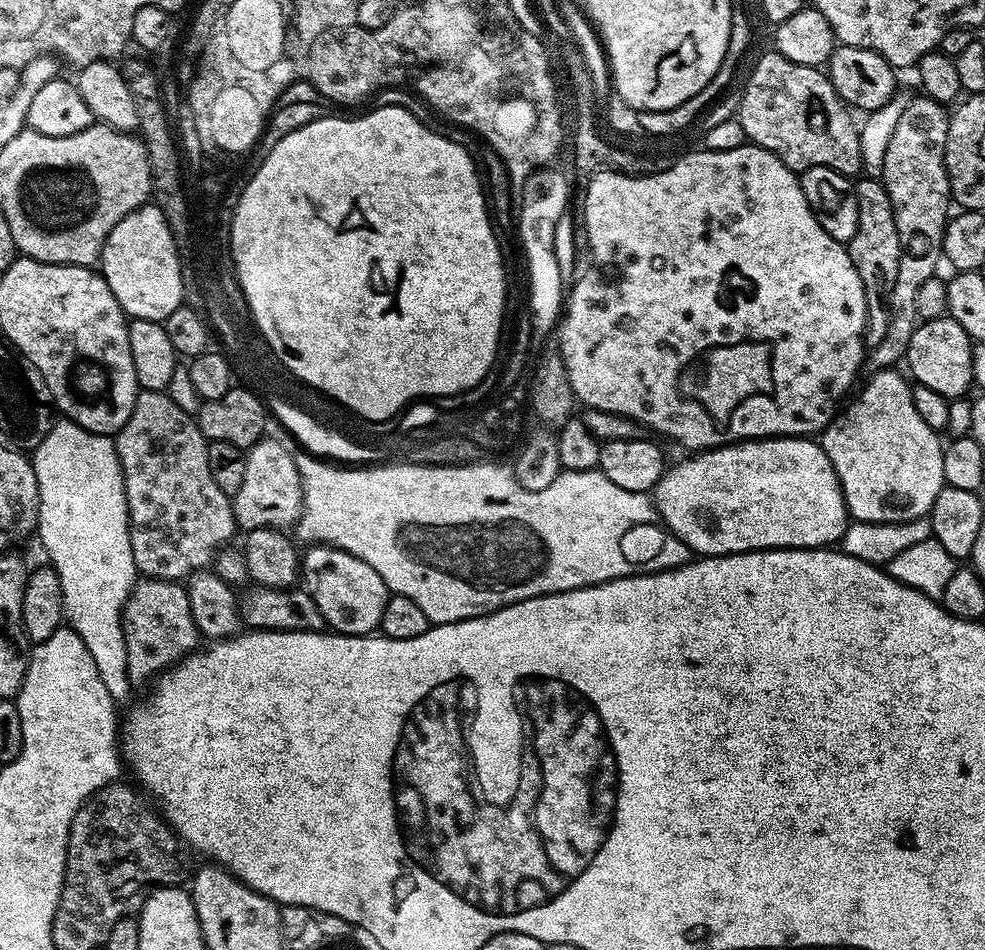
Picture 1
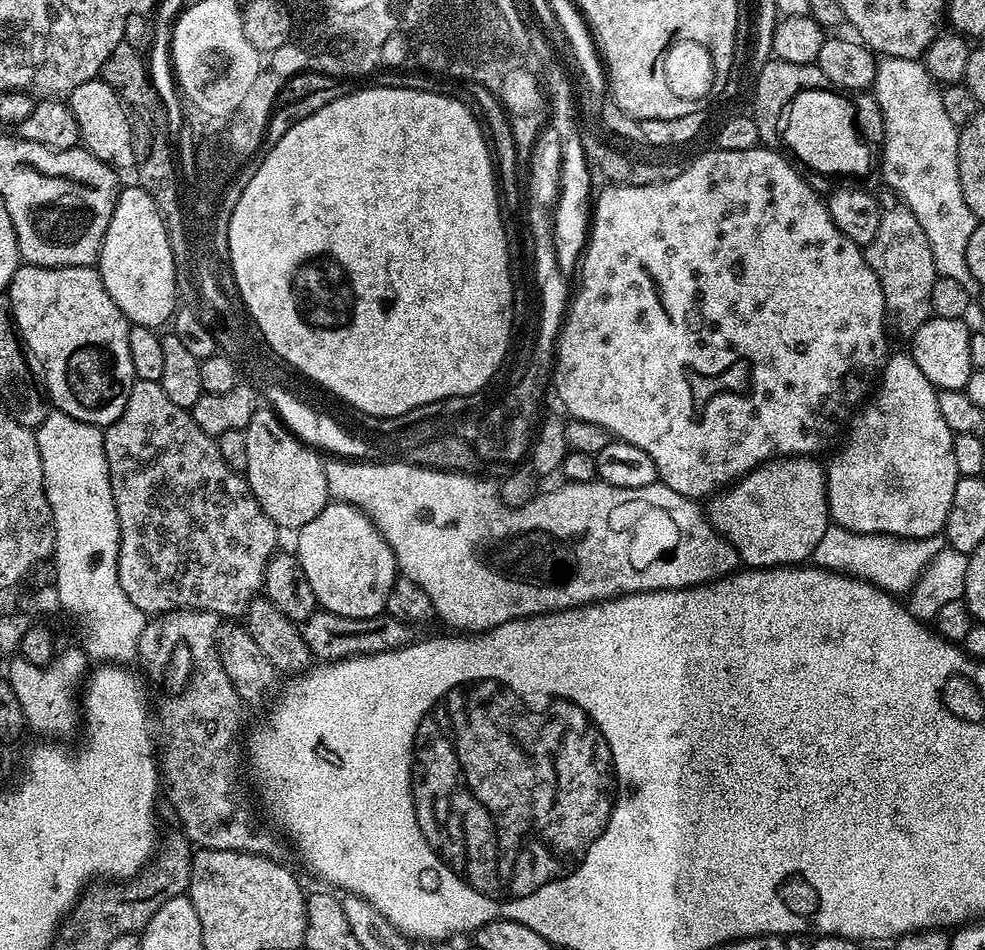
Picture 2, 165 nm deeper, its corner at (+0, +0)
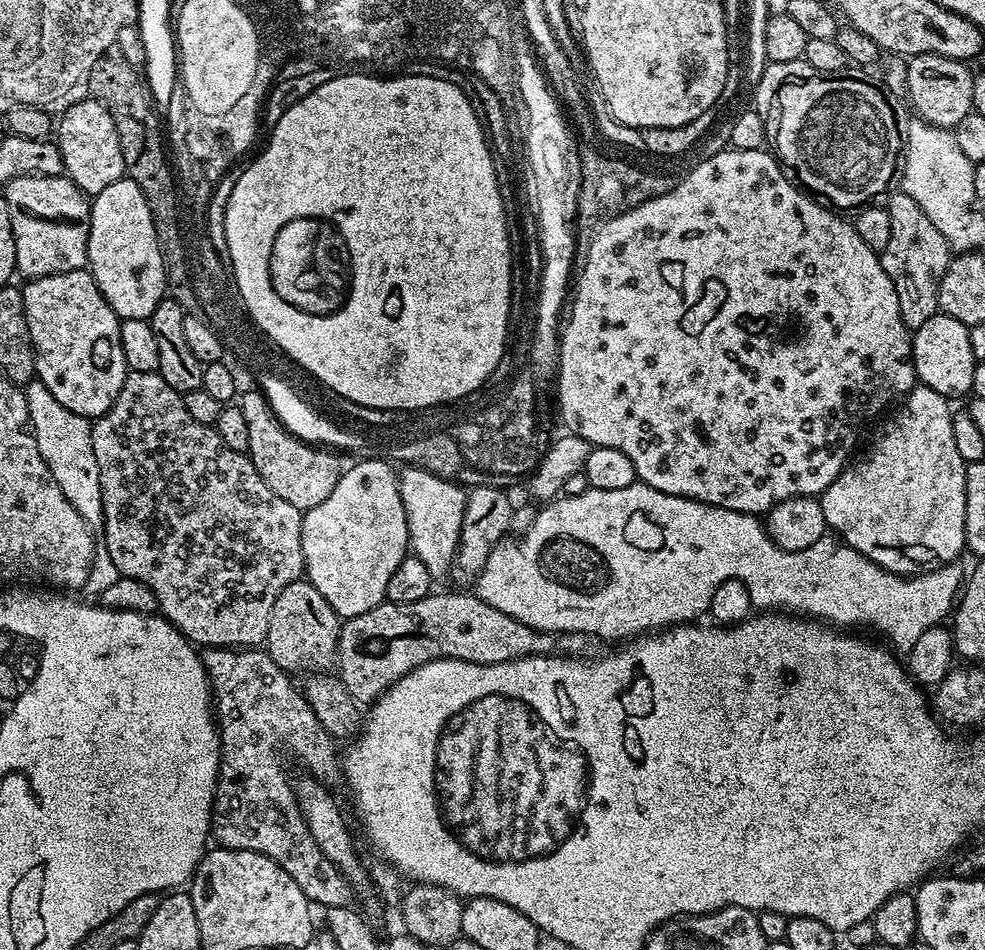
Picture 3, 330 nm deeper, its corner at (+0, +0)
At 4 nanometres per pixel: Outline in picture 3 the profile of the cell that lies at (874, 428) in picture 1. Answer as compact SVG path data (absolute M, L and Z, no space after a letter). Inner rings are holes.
M917 383L887 417L889 420L868 456L853 459L818 497L828 528L855 550L856 555L866 557L887 572L919 576L921 572L933 572L935 568L959 561L960 552L965 551L966 461L958 454L958 446L954 446L954 408L948 404L951 404L949 397Z

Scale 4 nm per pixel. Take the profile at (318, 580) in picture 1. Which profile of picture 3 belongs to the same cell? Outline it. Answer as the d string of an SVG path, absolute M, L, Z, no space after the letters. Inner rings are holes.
M364 458L353 468L345 467L338 486L330 490L330 498L303 513L306 579L341 618L366 614L366 610L385 603L390 574L394 574L398 562L410 552L406 510L402 506L397 473L392 473L393 465L387 459L376 459Z

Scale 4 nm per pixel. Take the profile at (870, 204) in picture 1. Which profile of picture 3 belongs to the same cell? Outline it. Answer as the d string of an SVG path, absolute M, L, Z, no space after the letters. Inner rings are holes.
M901 190L895 192L886 201L890 214L890 242L886 242L886 250L879 253L879 258L882 270L886 270L890 282L894 282L902 322L908 329L914 330L922 326L926 318L937 315L940 307L938 286L942 282L942 274L946 274L950 249L946 238L930 222L918 202Z

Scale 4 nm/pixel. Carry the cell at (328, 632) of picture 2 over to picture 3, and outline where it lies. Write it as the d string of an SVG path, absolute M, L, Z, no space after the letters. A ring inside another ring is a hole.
M436 590L422 598L422 602L385 602L374 606L374 610L366 610L366 614L347 617L341 623L335 667L340 681L346 690L350 690L357 704L375 704L376 699L394 682L418 666L435 660L501 664L521 660L523 656L550 656L556 653L580 658L587 653L584 651L590 640L585 633L531 628L518 622L518 618L510 618L510 614L502 614L502 610L494 610L494 606L471 591L456 591L460 592Z

